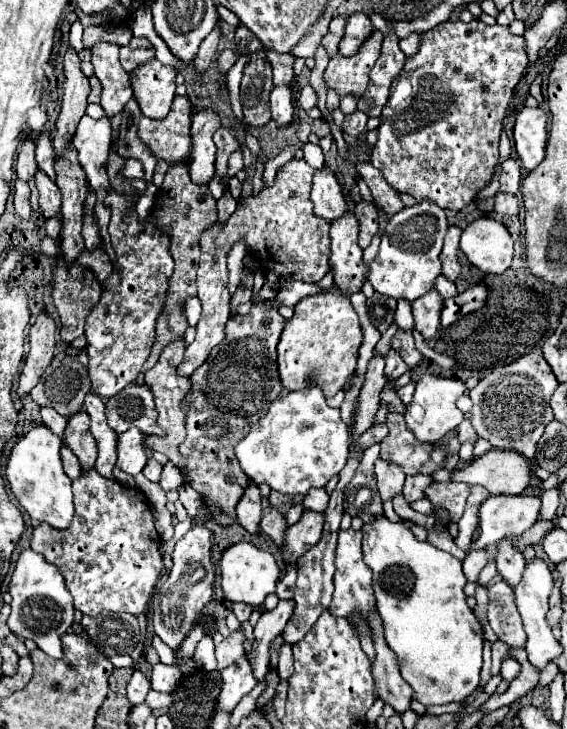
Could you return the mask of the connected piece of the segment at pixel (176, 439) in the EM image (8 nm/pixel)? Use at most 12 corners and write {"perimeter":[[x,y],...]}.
{"perimeter":[[183,339],[167,345],[145,383],[157,399],[163,437],[145,437],[183,471],[179,445],[185,439],[183,399],[189,379],[177,375]]}

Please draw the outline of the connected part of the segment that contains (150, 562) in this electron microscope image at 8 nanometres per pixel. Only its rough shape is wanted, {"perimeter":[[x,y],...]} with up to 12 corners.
{"perimeter":[[89,469],[39,523],[75,609],[143,613],[163,571],[139,489]]}

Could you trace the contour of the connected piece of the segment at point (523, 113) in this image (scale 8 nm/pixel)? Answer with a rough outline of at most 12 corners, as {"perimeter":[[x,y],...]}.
{"perimeter":[[517,113],[515,151],[525,171],[545,159],[547,115]]}

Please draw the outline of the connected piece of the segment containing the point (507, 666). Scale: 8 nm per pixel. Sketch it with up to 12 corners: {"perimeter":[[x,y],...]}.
{"perimeter":[[513,657],[501,665],[505,681],[513,681],[521,671],[521,665]]}

